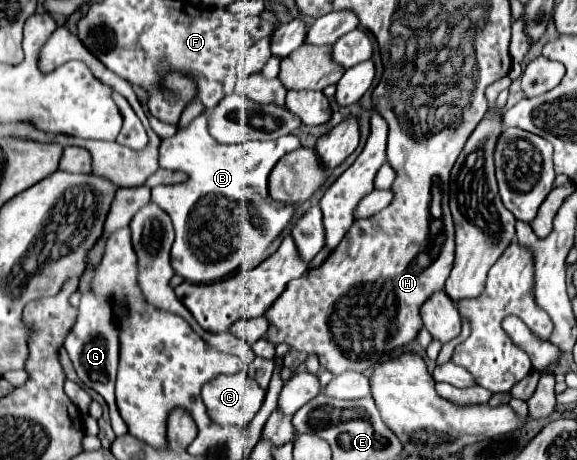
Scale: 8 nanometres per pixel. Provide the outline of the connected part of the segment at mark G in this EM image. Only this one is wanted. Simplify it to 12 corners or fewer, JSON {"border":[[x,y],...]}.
{"border":[[80,281],[68,351],[80,381],[106,399],[114,433],[118,331],[112,306]]}

